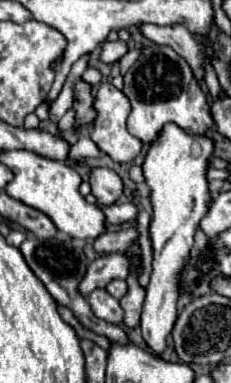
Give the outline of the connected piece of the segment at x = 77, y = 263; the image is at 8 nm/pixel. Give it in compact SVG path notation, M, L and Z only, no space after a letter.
M28 237L28 239L20 245L20 251L22 251L22 255L24 255L28 267L36 273L36 277L38 277L38 279L44 283L44 287L48 289L48 293L50 293L60 305L70 307L72 313L78 317L78 321L80 321L86 329L92 329L94 333L104 335L104 337L108 337L110 341L128 343L126 333L124 333L118 325L110 325L110 323L98 319L98 317L92 313L88 301L78 293L78 283L80 283L80 279L84 277L86 265L88 265L88 259L86 259L86 255L84 255L82 249L70 245L70 251L68 251L68 245L66 245L66 243L60 243L60 241L54 241L54 239L42 241L42 239L38 239L38 237L36 237L36 239L34 239L34 237Z

